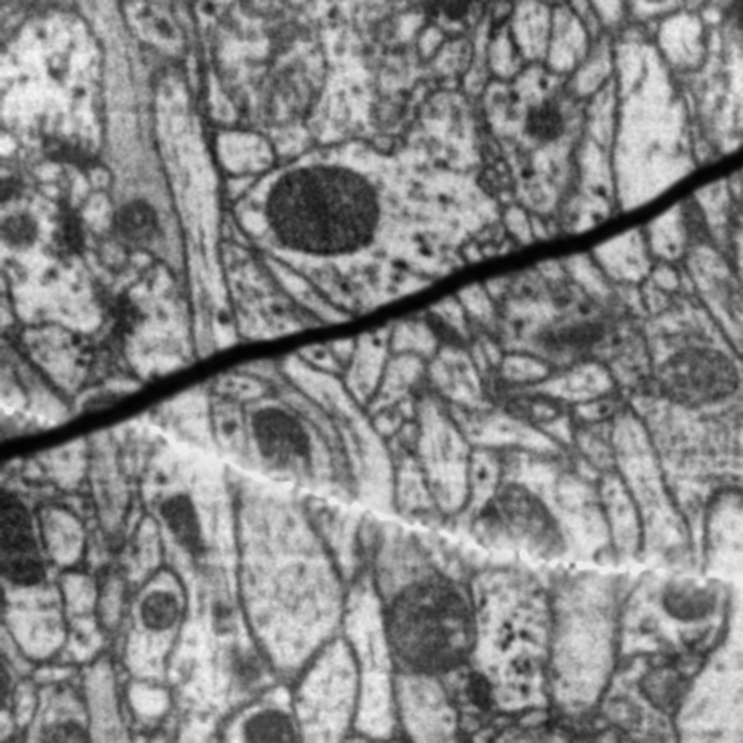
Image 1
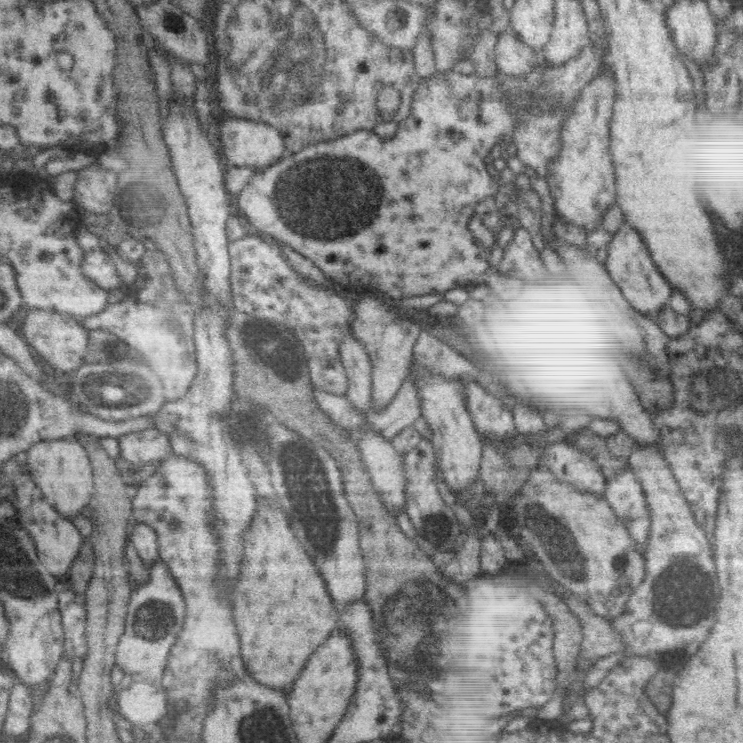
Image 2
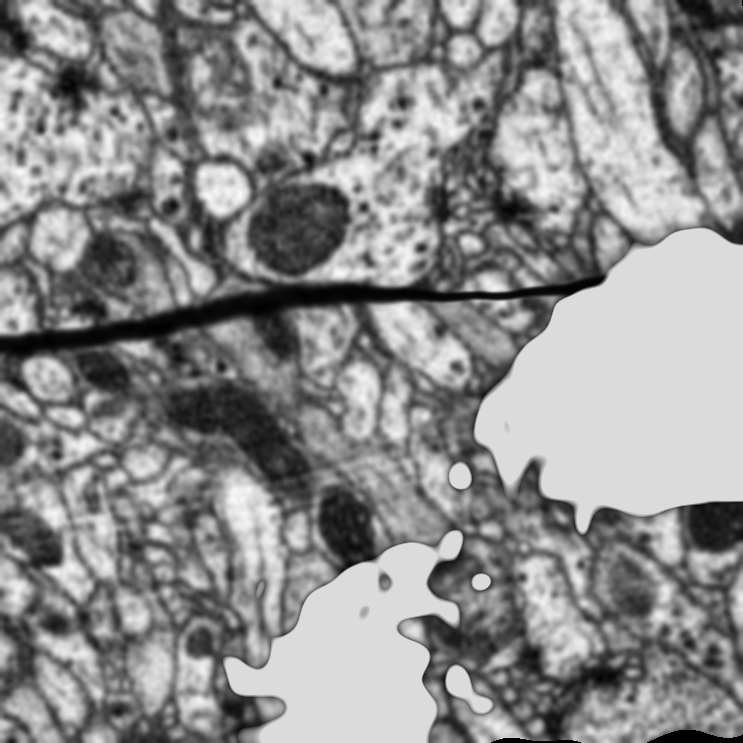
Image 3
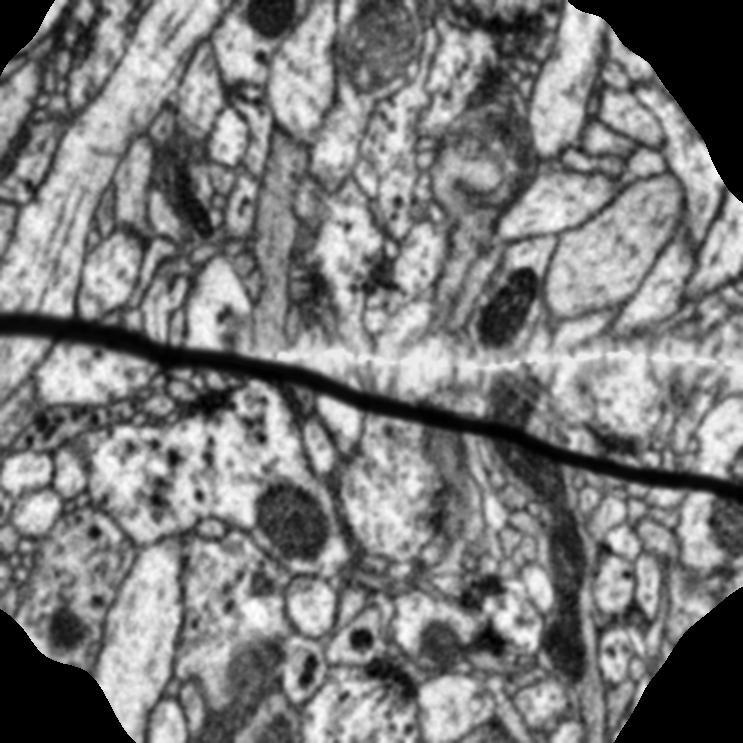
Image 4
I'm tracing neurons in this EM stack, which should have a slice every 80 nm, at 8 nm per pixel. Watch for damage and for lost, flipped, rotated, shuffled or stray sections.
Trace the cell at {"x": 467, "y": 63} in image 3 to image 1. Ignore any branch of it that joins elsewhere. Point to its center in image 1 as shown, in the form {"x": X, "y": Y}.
{"x": 505, "y": 62}

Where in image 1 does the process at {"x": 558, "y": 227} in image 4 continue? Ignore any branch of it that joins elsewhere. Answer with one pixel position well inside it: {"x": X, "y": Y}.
{"x": 326, "y": 698}

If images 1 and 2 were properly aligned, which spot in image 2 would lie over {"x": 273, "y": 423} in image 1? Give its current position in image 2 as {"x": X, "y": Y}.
{"x": 294, "y": 451}

